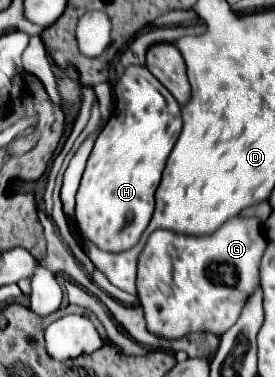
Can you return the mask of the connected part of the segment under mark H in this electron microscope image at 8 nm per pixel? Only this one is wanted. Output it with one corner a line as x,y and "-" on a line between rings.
129,66
123,76
113,86
115,92
115,108
95,140
91,156
87,160
87,168
81,180
81,188
77,192
77,208
75,220
81,234
93,240
101,250
107,252
123,252
137,244
141,234
145,232
153,206
155,206
155,190
159,186
167,156
181,132
181,106
177,100
161,86
161,82
145,68
145,66

